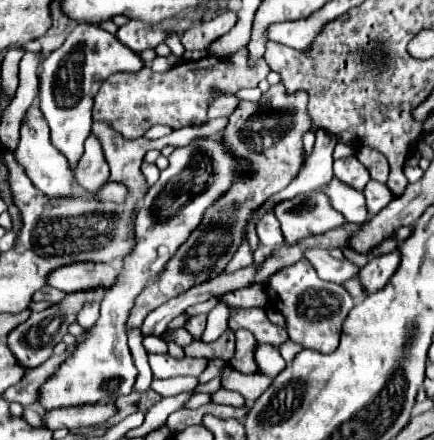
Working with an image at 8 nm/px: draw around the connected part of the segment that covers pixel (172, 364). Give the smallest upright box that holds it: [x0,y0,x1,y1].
[148,353,208,379]

